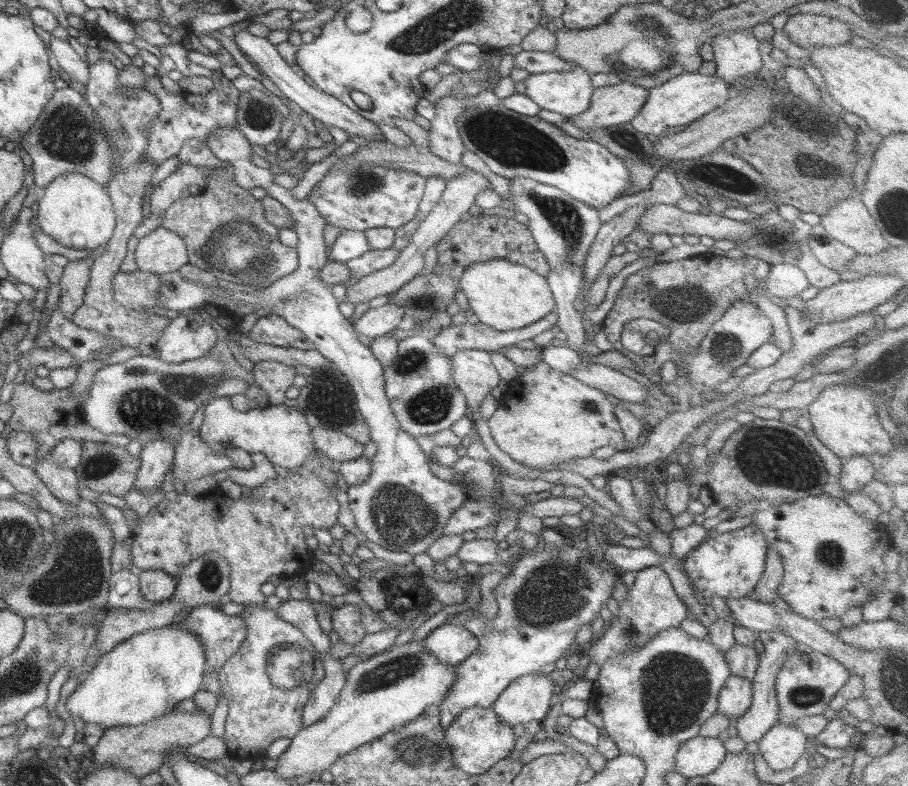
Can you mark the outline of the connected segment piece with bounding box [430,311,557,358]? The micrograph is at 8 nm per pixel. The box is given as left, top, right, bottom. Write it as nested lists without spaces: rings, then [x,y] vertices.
[[[549,312],[541,320],[517,330],[497,332],[489,325],[476,324],[451,324],[448,327],[441,327],[441,331],[430,341],[434,349],[443,355],[443,358],[450,356],[458,350],[482,350],[491,352],[502,346],[526,345],[531,342],[533,336],[551,330],[556,325],[557,314]]]

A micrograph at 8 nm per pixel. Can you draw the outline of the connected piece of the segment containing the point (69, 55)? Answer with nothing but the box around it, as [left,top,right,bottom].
[49,37,89,84]

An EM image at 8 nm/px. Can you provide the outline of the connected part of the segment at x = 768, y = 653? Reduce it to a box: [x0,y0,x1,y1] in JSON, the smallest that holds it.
[733,631,798,744]

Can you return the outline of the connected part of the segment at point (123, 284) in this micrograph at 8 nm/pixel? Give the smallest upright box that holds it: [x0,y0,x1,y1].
[111,271,160,312]

